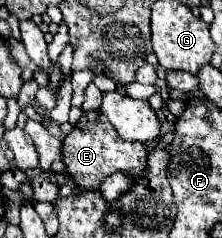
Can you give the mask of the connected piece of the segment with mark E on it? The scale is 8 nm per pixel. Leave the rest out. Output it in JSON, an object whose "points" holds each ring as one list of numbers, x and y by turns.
{"points":[[83,112,73,132,63,140,65,170,75,180,75,184,83,190,97,190,99,184,115,172,129,174,135,180,143,178,147,172,147,156,149,150,141,142,121,140,101,112]]}

